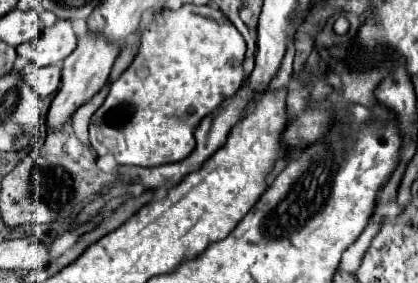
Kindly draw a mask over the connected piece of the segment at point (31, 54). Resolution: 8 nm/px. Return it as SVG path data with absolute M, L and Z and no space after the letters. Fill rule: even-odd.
M57 19L53 27L45 27L41 35L33 41L27 41L17 47L17 55L39 65L55 65L63 61L77 45L77 37L73 33L71 21Z

